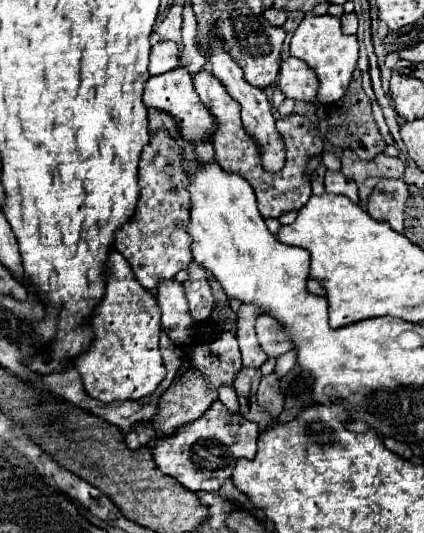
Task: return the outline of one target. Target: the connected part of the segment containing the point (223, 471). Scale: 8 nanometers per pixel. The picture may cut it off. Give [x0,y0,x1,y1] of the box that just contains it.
[155,400,259,492]

